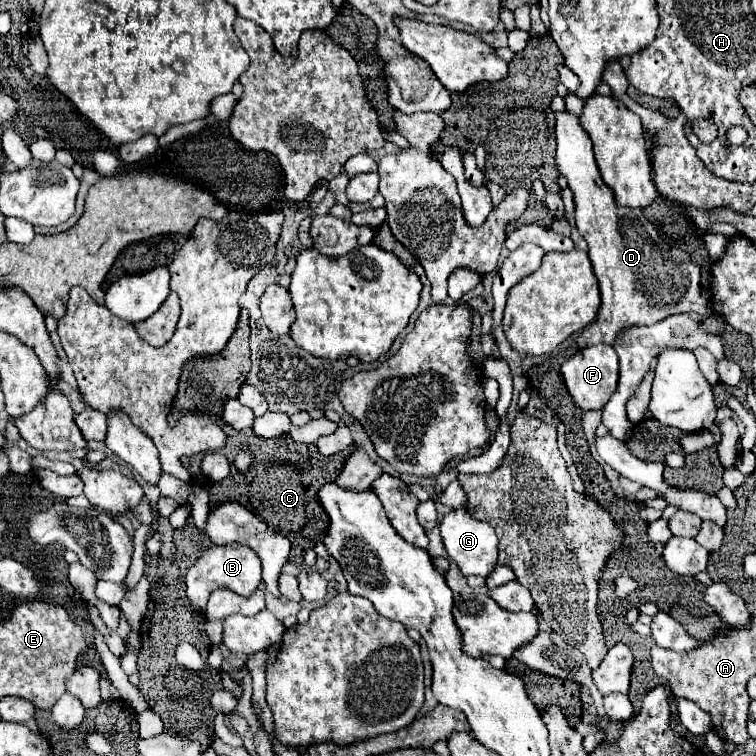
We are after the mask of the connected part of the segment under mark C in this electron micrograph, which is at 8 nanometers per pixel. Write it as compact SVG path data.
M223 423L223 431L227 435L227 443L221 449L221 453L233 463L237 451L251 451L253 461L245 473L233 467L231 477L239 479L239 483L237 481L235 485L215 483L207 487L211 493L211 507L223 501L241 501L255 515L261 515L275 531L283 533L291 541L293 549L291 549L289 561L295 565L301 563L305 551L311 549L317 541L321 541L327 535L329 517L317 499L319 485L325 485L329 481L325 479L325 467L313 467L307 455L287 455L291 453L291 447L295 445L295 441L289 435L263 439L263 437L255 437L251 429L235 431L233 427L225 423Z

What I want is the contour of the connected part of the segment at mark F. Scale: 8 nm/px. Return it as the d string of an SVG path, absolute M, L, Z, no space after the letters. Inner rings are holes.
M593 345L587 349L577 351L571 359L567 359L561 367L565 385L575 401L575 405L583 411L587 409L603 409L609 401L609 397L613 395L615 387L617 387L617 379L619 379L619 359L617 353L611 345Z

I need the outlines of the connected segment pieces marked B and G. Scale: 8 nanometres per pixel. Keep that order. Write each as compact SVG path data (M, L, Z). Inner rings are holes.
M235 543L235 545L213 545L205 549L199 559L189 567L185 575L187 583L187 597L195 609L205 611L207 599L215 589L229 589L237 595L251 595L261 585L261 561L255 551L247 549L247 545Z
M455 509L455 511L445 515L445 519L441 521L441 537L443 537L445 549L449 553L449 559L453 559L459 565L463 575L487 577L497 567L497 535L495 535L495 529L489 523L471 517L465 509Z

